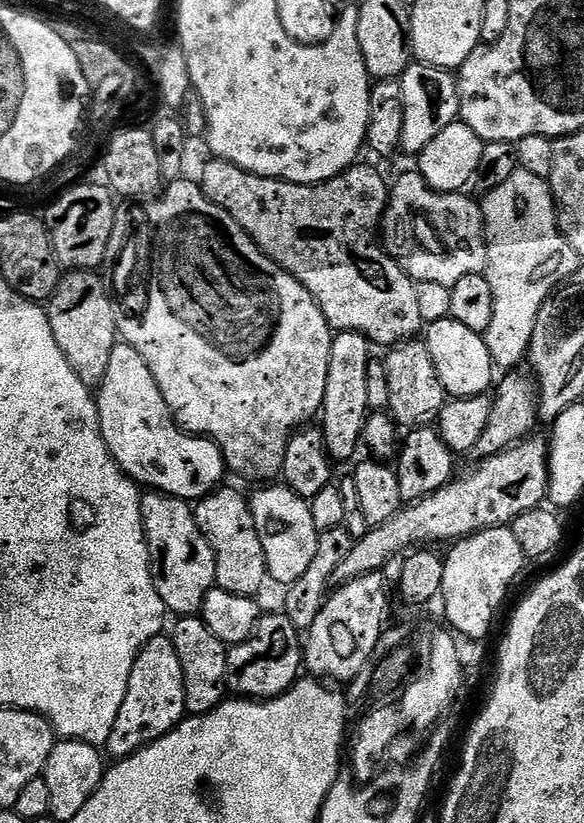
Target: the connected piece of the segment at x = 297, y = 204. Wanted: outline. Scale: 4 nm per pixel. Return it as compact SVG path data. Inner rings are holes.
M212 158L209 161L204 173L198 176L200 188L244 227L250 239L279 268L285 268L299 284L306 286L333 330L360 332L376 346L395 346L421 335L425 323L418 307L417 281L405 274L383 243L377 242L384 212L388 209L389 181L384 181L363 162L321 184L291 184L285 180L255 176L228 160Z

